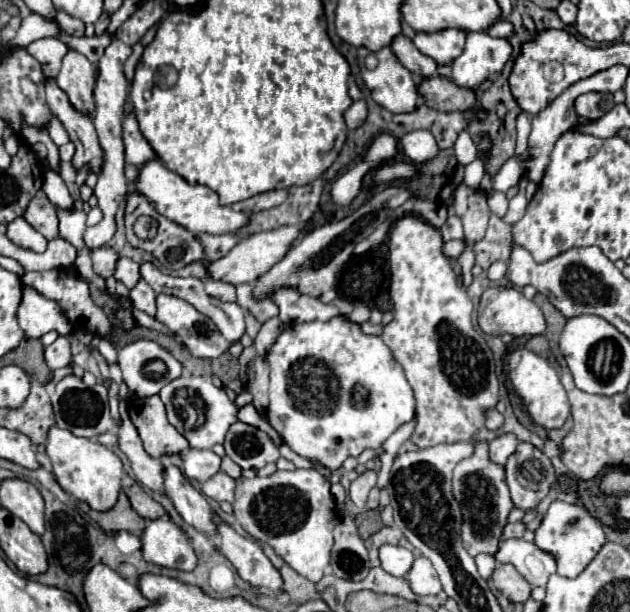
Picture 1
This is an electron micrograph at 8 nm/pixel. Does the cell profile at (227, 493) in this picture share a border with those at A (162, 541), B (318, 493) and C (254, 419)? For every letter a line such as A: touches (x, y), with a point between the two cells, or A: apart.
A: apart
B: touches (234, 491)
C: apart

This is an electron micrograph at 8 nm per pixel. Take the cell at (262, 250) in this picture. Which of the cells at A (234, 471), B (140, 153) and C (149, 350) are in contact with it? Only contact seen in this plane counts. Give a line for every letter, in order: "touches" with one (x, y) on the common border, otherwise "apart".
A: apart
B: apart
C: apart

